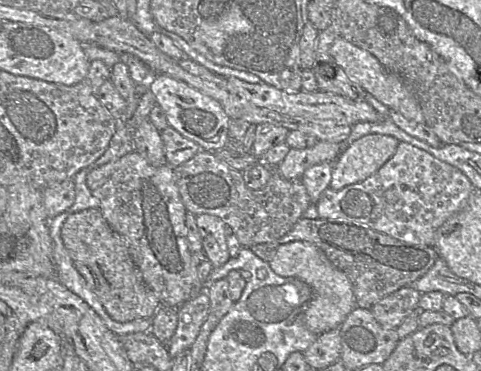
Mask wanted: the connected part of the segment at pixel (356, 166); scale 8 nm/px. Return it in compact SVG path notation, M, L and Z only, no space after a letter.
M380 134L354 141L332 163L329 188L338 191L372 176L394 155L398 144L394 137Z

